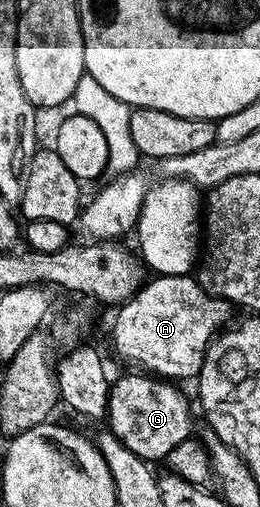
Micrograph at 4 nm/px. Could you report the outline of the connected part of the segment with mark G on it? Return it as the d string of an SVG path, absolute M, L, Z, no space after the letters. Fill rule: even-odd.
M146 372L138 373L115 377L111 381L106 418L108 429L120 444L124 444L124 448L128 448L128 452L136 452L136 456L154 464L157 458L158 461L165 460L176 444L191 437L190 402L174 387L177 385L173 381Z

